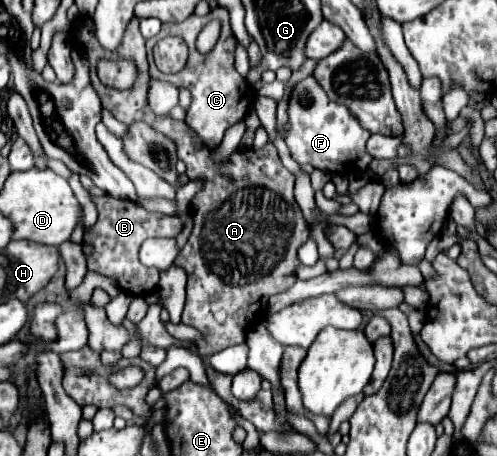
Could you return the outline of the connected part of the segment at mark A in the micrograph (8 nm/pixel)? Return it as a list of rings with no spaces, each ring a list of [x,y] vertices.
[[[134,16],[126,28],[124,42],[118,50],[118,58],[132,60],[136,64],[138,76],[132,88],[120,92],[114,88],[106,88],[96,74],[98,60],[114,60],[110,52],[104,52],[94,38],[94,24],[90,18],[78,20],[74,30],[74,42],[78,42],[90,60],[90,78],[98,96],[106,110],[126,126],[134,122],[146,122],[156,132],[162,132],[176,144],[178,158],[186,164],[186,174],[190,180],[204,178],[204,188],[196,194],[190,206],[190,214],[194,220],[190,238],[186,246],[176,256],[174,264],[184,268],[188,274],[186,284],[186,306],[182,314],[182,324],[194,326],[202,338],[194,340],[194,346],[204,362],[206,376],[210,388],[222,396],[224,402],[234,406],[238,414],[250,420],[258,432],[278,432],[282,426],[276,422],[272,392],[260,390],[254,400],[242,402],[232,396],[230,384],[232,376],[216,372],[206,358],[212,354],[246,340],[246,334],[252,326],[256,326],[268,310],[268,300],[274,294],[286,292],[296,282],[296,268],[300,266],[298,248],[308,240],[308,222],[304,220],[300,206],[294,200],[294,174],[288,172],[274,148],[272,142],[266,142],[260,150],[256,148],[238,148],[226,162],[214,162],[212,154],[216,146],[206,146],[194,130],[186,122],[172,120],[170,116],[156,116],[148,102],[148,62],[144,50],[144,38],[138,30],[138,18]]]

